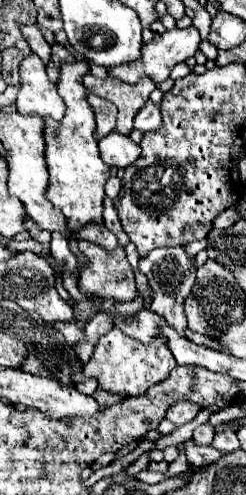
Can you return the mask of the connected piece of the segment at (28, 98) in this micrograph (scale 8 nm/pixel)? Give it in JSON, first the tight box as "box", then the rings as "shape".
{"box":[16,53,64,121],"shape":[[[30,53],[20,63],[20,91],[16,97],[20,113],[36,113],[40,117],[52,117],[60,121],[64,115],[64,101],[56,93],[56,85],[50,83],[44,63],[36,53]]]}

